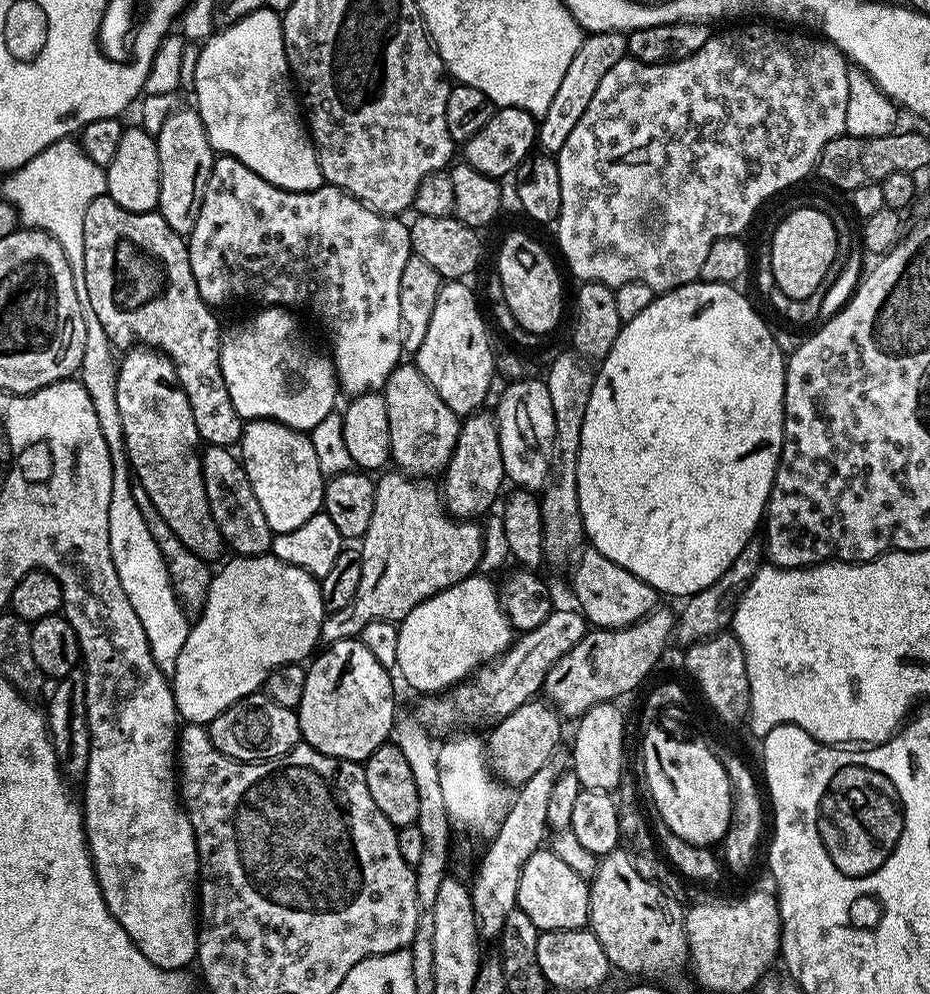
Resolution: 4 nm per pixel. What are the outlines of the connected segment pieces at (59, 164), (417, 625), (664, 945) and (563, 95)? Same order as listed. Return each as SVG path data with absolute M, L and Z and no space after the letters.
M75 139L59 140L42 150L30 162L5 175L3 199L14 206L19 223L50 234L62 246L70 270L79 273L84 266L84 223L86 210L94 198L108 190L108 174L81 150Z
M473 574L423 600L398 627L396 668L419 694L439 694L455 688L478 668L491 664L514 639L514 629L500 605L497 585L487 575Z
M615 850L599 857L596 873L590 878L590 914L588 928L602 942L606 958L613 969L621 968L630 972L634 978L656 978L652 976L672 976L685 971L688 959L688 943L684 929L685 905L680 905L672 896L660 889L659 883L642 878L630 863L630 858L622 850Z
M593 32L585 35L578 54L574 54L574 62L570 62L570 67L566 70L561 85L558 86L558 94L554 94L554 99L550 102L550 110L546 110L546 114L539 117L538 142L541 147L544 145L559 148L566 144L566 138L570 138L574 126L578 126L582 114L586 114L586 106L590 106L590 98L594 98L594 90L598 90L602 78L610 74L610 69L624 57L627 51L628 38L625 33Z

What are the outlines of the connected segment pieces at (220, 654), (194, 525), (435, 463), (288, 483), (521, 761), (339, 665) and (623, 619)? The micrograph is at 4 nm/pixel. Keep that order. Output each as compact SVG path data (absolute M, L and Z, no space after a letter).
M271 554L232 558L220 573L213 575L205 608L189 627L186 646L182 646L176 669L170 673L179 719L207 726L222 710L234 706L234 702L261 691L270 670L307 661L320 644L325 615L320 580L306 570L290 566Z
M133 346L119 357L118 367L116 370L116 393L118 394L118 418L122 418L122 434L124 435L124 451L128 457L128 467L135 480L142 484L143 489L150 496L150 500L154 502L154 507L162 514L162 519L174 530L174 534L178 536L178 541L183 546L197 555L198 558L207 562L214 562L223 552L226 552L224 536L218 530L218 522L214 522L214 514L210 514L210 502L206 498L206 486L204 485L204 475L202 474L202 441L198 434L198 426L194 422L194 410L190 410L190 398L186 398L186 394L180 389L178 382L178 374L176 367L173 366L171 358L165 352L158 348L150 348L147 346Z
M401 362L394 369L382 395L386 402L386 415L390 417L391 463L413 478L439 477L456 449L461 417L450 410L442 398L438 398L438 390L426 382L412 362Z
M250 420L245 423L240 435L238 455L246 470L246 478L250 478L250 486L254 486L258 506L262 506L262 514L266 514L266 522L270 522L273 534L298 530L302 522L314 518L314 514L323 509L326 477L319 469L318 455L314 452L309 433L294 430L277 420Z
M540 698L518 706L509 716L495 721L492 734L486 738L489 765L500 782L519 786L529 780L537 770L542 770L546 762L561 747L560 723L562 717L551 704Z
M358 638L329 644L323 651L307 665L306 691L302 693L298 709L300 735L303 743L322 754L336 760L363 762L391 737L392 723L398 711L396 692L392 689L393 673L384 668L382 662L378 662L378 658L374 658L374 654L370 654L370 650L366 650L366 646Z
M581 551L575 564L576 569L572 572L572 592L580 603L579 611L589 625L596 628L624 628L656 611L656 589L642 582L642 578L630 574L630 570L610 562L610 558L606 558L601 552Z

